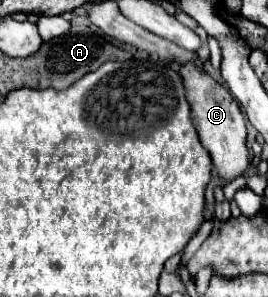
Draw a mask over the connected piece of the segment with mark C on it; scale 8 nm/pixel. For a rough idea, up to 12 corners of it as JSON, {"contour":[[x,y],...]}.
{"contour":[[179,67],[193,123],[225,183],[251,165],[239,103],[205,71]]}

